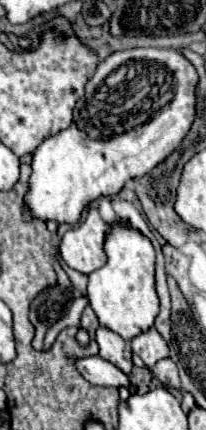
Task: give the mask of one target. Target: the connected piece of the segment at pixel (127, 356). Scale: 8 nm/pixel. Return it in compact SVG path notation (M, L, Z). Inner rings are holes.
M99 326L95 332L95 340L99 344L99 356L101 358L113 362L125 374L131 372L131 368L133 368L131 348L119 334L115 334L113 330L109 330L105 326Z

